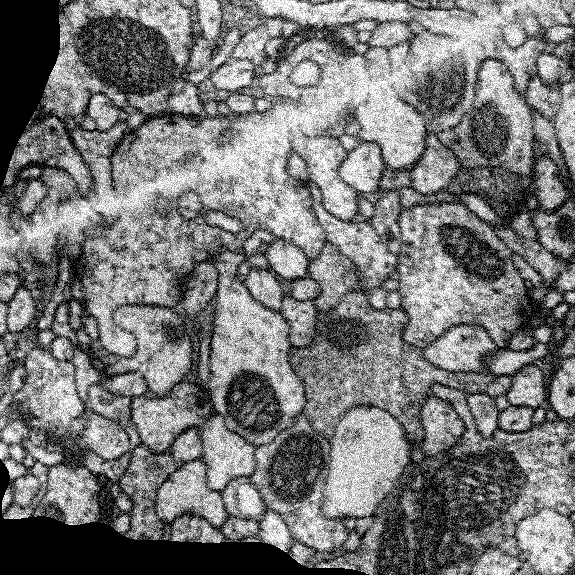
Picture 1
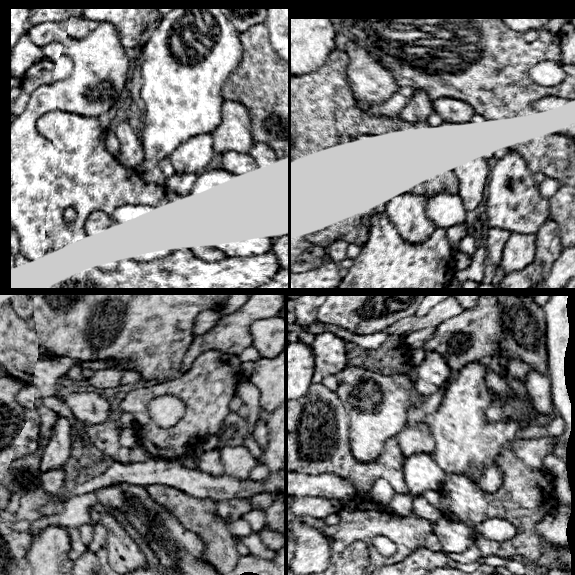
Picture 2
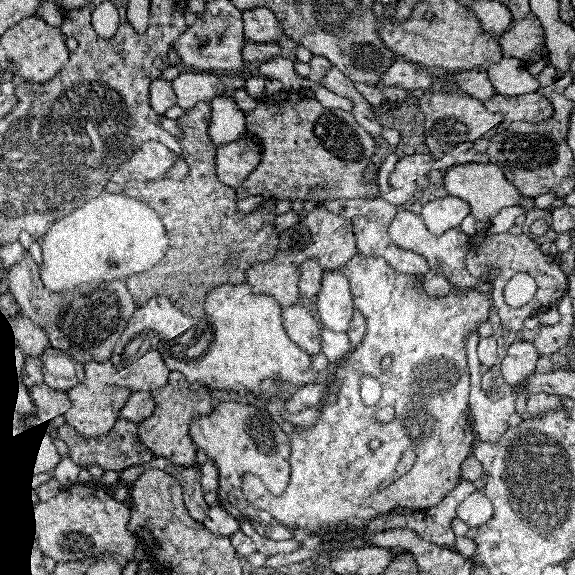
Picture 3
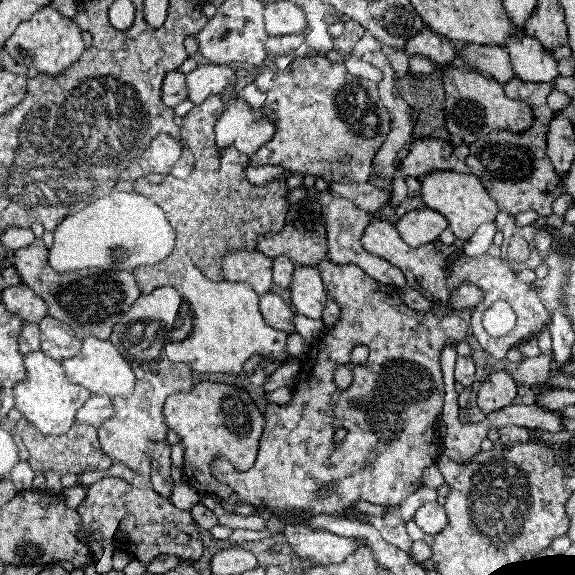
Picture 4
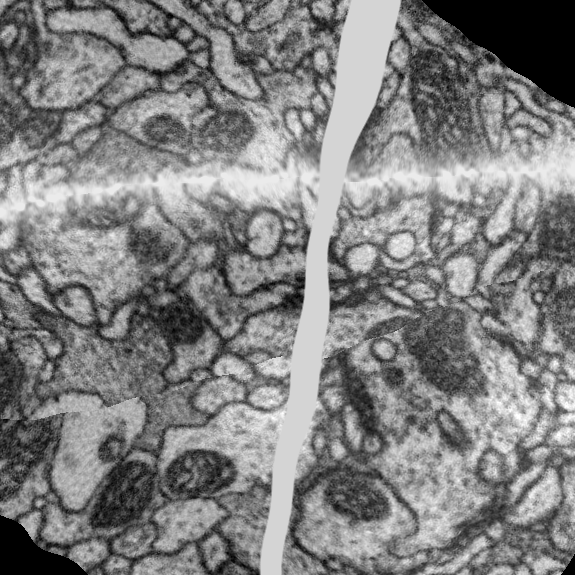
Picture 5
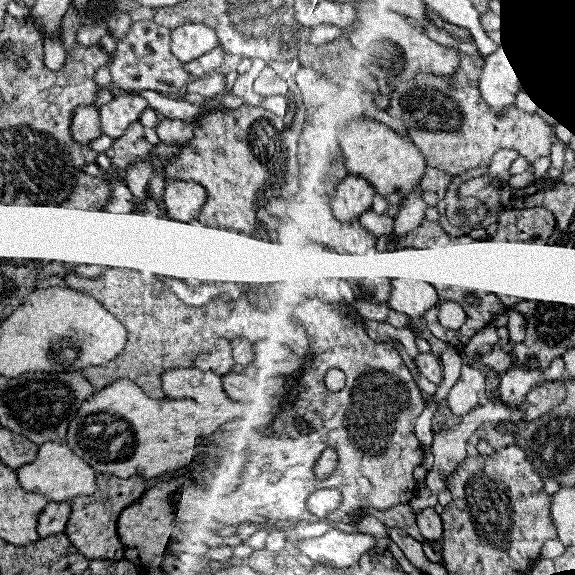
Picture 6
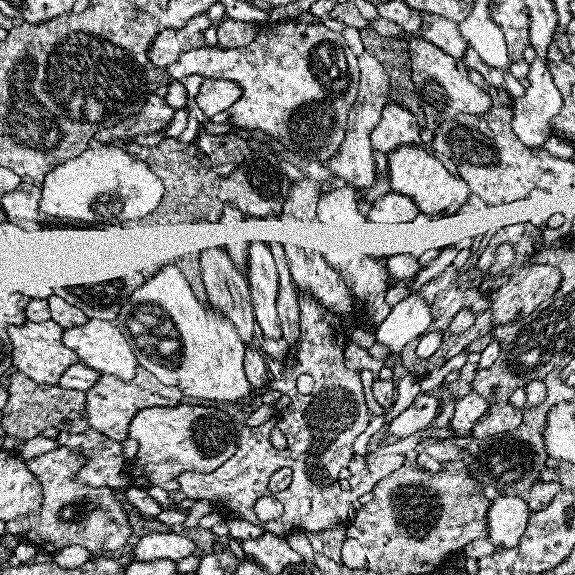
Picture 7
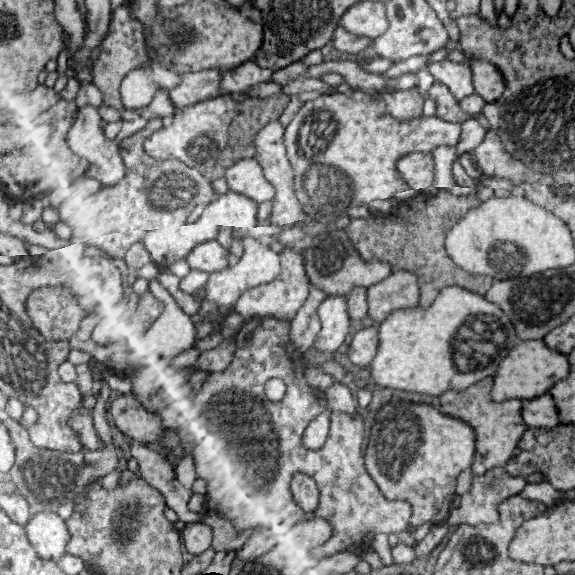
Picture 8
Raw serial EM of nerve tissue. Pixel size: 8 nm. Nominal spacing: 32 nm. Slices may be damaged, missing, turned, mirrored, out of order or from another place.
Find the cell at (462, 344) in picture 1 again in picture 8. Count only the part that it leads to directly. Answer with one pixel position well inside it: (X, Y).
(417, 168)

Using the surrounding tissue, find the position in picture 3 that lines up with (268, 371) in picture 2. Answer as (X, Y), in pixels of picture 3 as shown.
(483, 205)

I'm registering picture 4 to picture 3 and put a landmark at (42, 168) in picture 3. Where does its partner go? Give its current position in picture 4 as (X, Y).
(58, 165)

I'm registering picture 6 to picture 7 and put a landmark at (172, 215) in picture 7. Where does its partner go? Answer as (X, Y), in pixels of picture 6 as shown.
(138, 362)

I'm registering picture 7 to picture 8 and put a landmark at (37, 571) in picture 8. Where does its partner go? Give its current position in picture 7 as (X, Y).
(516, 555)

